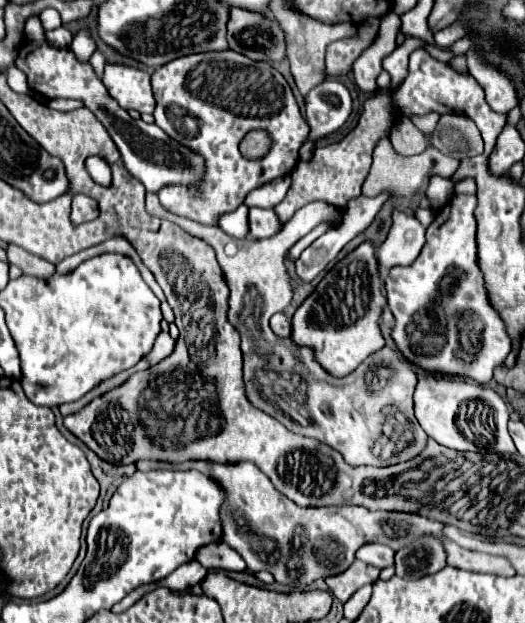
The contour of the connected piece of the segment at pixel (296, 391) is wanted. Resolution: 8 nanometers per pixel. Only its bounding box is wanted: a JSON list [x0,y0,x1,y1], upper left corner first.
[145,192,417,467]

